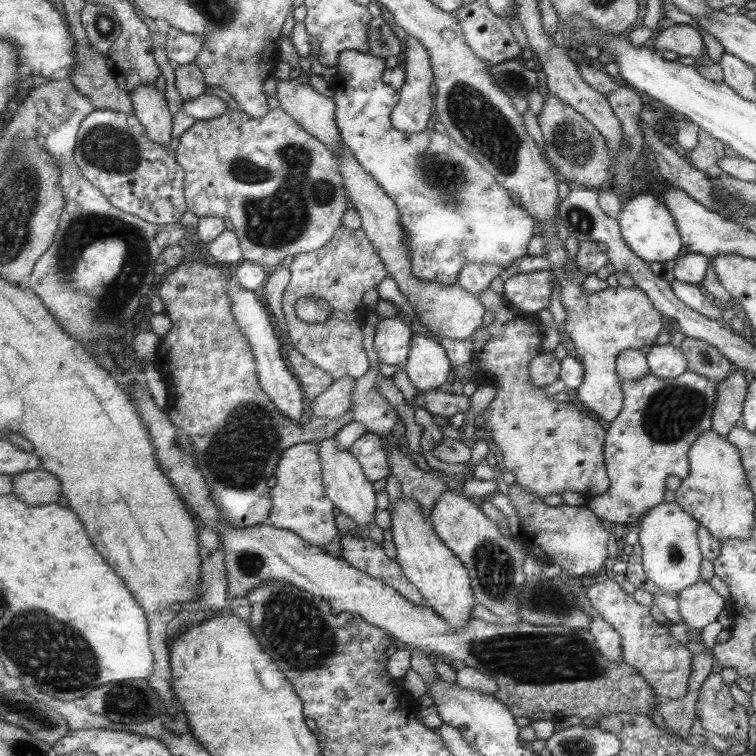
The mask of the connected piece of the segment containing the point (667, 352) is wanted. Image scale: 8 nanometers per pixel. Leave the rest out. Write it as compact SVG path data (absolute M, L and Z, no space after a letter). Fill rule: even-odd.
M653 345L646 353L648 372L661 378L675 378L687 370L688 361L678 347Z

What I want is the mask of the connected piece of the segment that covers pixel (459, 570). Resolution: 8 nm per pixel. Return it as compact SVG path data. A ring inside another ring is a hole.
M402 495L386 511L391 517L391 536L397 551L395 561L403 569L404 575L423 596L427 607L433 609L453 630L463 630L472 619L470 612L475 604L467 569L443 544L436 531L427 522L423 522L423 514L415 500Z

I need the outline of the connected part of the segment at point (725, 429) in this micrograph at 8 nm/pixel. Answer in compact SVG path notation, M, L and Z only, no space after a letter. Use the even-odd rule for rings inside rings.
M734 370L717 383L717 396L712 412L711 430L722 437L740 423L743 401L746 395L744 372Z

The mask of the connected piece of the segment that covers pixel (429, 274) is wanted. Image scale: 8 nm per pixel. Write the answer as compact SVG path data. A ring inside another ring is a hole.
M342 51L337 60L337 71L329 81L330 88L333 90L332 101L334 102L334 123L339 132L339 138L343 146L349 149L349 153L355 156L359 161L360 167L369 176L376 180L376 183L385 190L385 193L392 198L396 207L400 211L400 222L403 224L406 232L406 241L408 242L408 252L412 260L412 275L417 280L425 280L425 282L437 282L437 284L453 285L457 282L457 273L459 269L467 261L469 262L488 262L489 264L499 265L502 270L509 266L511 262L521 259L527 255L527 242L533 238L538 232L538 224L536 220L511 196L511 192L504 186L497 184L492 173L489 173L483 165L467 150L460 148L451 137L447 134L438 134L434 130L425 128L421 133L403 133L393 127L391 121L392 108L400 100L399 92L392 86L383 81L385 70L384 60L380 57L371 56L369 53L359 53L356 51Z

